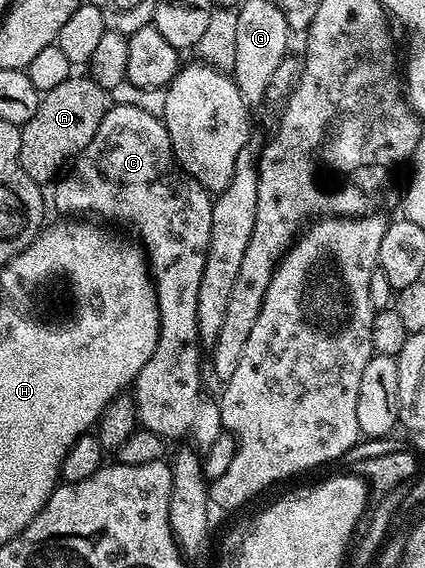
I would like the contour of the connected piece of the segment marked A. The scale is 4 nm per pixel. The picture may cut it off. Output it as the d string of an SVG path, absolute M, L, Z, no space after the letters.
M73 74L61 82L61 86L42 93L37 114L21 126L19 133L19 161L25 174L29 174L37 185L50 185L81 154L81 150L93 142L93 134L97 134L97 126L101 126L101 118L105 118L108 107L108 89L97 86L97 82L93 82L87 74Z

